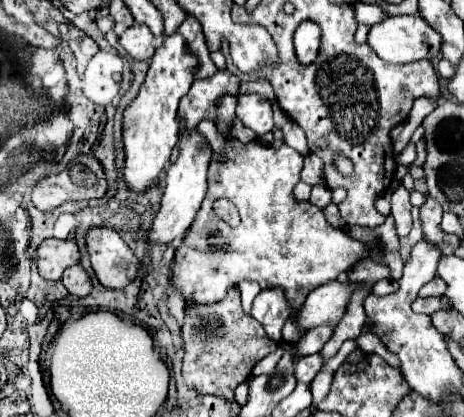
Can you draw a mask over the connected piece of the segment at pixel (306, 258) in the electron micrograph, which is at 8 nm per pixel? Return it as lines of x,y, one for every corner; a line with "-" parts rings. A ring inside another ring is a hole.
223,97
221,99
221,109
217,111
217,129
219,133
227,139
227,163
217,163
215,155
209,165
209,191
207,197
189,229
189,235
183,239
183,247
179,251
177,263
173,267
173,277
175,285
181,289
185,299
197,301
197,303
215,303
225,297
227,287
235,285
241,279
251,279
257,281
263,289
265,287
283,287
287,299
291,301
293,309
299,311
301,305
305,303
305,297
319,285
337,279
339,273
351,269
355,263
365,259
365,245
361,241
355,241
349,237
343,229
337,229
327,223
323,217
323,211
309,201
297,201
293,197
293,189
299,183
299,175
303,169
303,157
287,147
281,145
275,149
273,145
265,143
239,143
237,139
227,137
227,129
233,123
235,117
235,97
-
219,197
227,197
233,201
241,215
239,227
229,227
225,221
221,221
213,213
213,201

